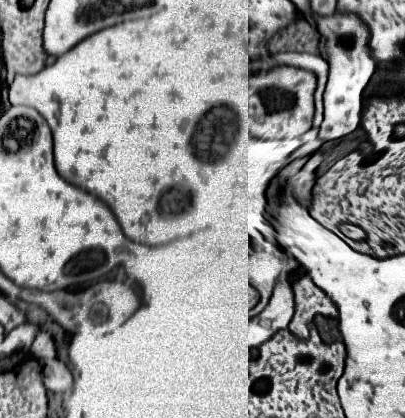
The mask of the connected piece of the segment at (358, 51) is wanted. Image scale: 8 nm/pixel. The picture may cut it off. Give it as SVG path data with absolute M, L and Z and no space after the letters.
M319 16L317 18L319 32L327 38L329 50L329 82L323 94L325 100L325 118L319 130L319 138L323 142L331 142L351 134L361 122L361 96L365 86L373 76L373 58L367 48L367 26L357 16Z

